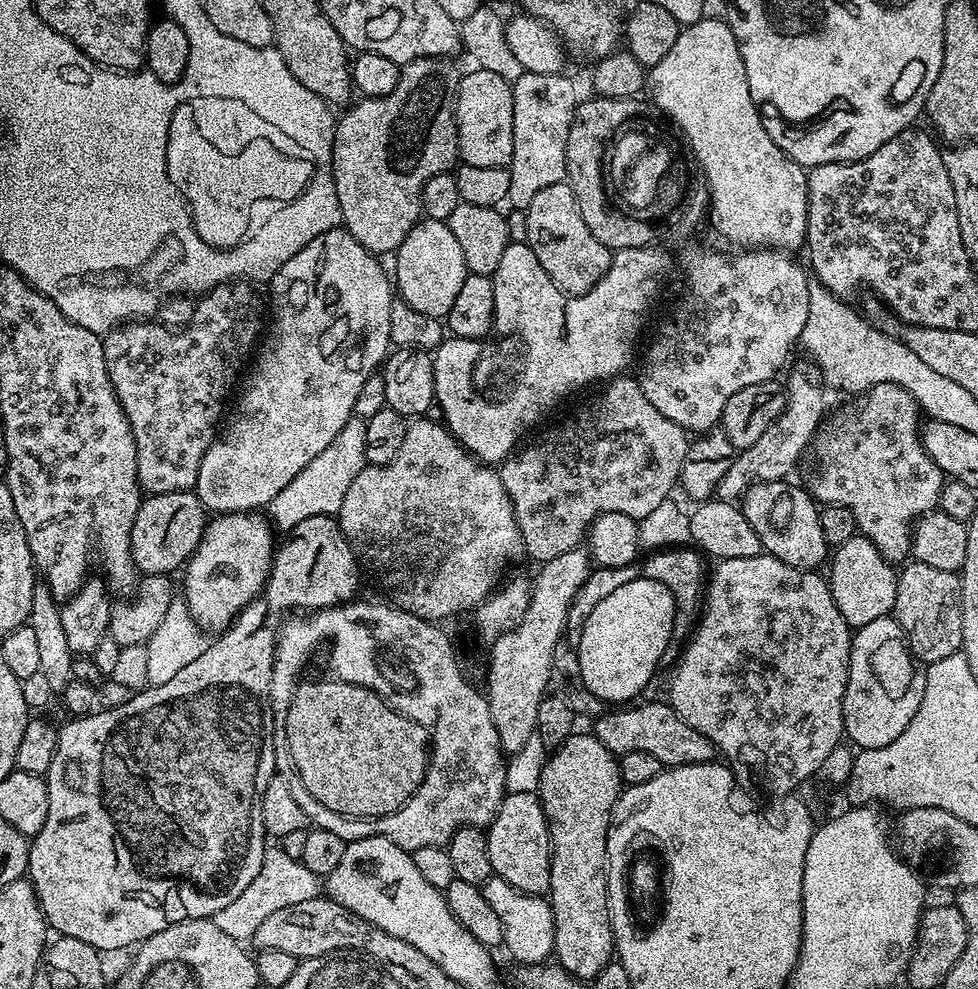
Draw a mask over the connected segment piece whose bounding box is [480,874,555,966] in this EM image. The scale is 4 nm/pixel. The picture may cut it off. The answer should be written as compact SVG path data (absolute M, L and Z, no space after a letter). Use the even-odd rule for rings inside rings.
M493 874L483 885L481 892L486 902L502 918L505 943L504 948L519 965L545 963L555 949L554 920L551 903L541 895L530 895L510 886L501 876Z

